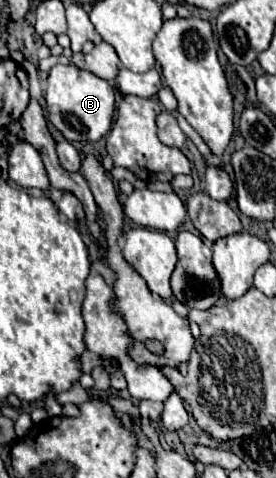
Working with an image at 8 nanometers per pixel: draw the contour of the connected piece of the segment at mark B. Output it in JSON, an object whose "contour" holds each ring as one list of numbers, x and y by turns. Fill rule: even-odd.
{"contour":[[55,65,49,71,45,101,49,111,49,121,63,133,67,141,89,141,95,143,107,135,113,125,115,113,115,93,113,87,95,77,89,71,83,71,75,65]]}

